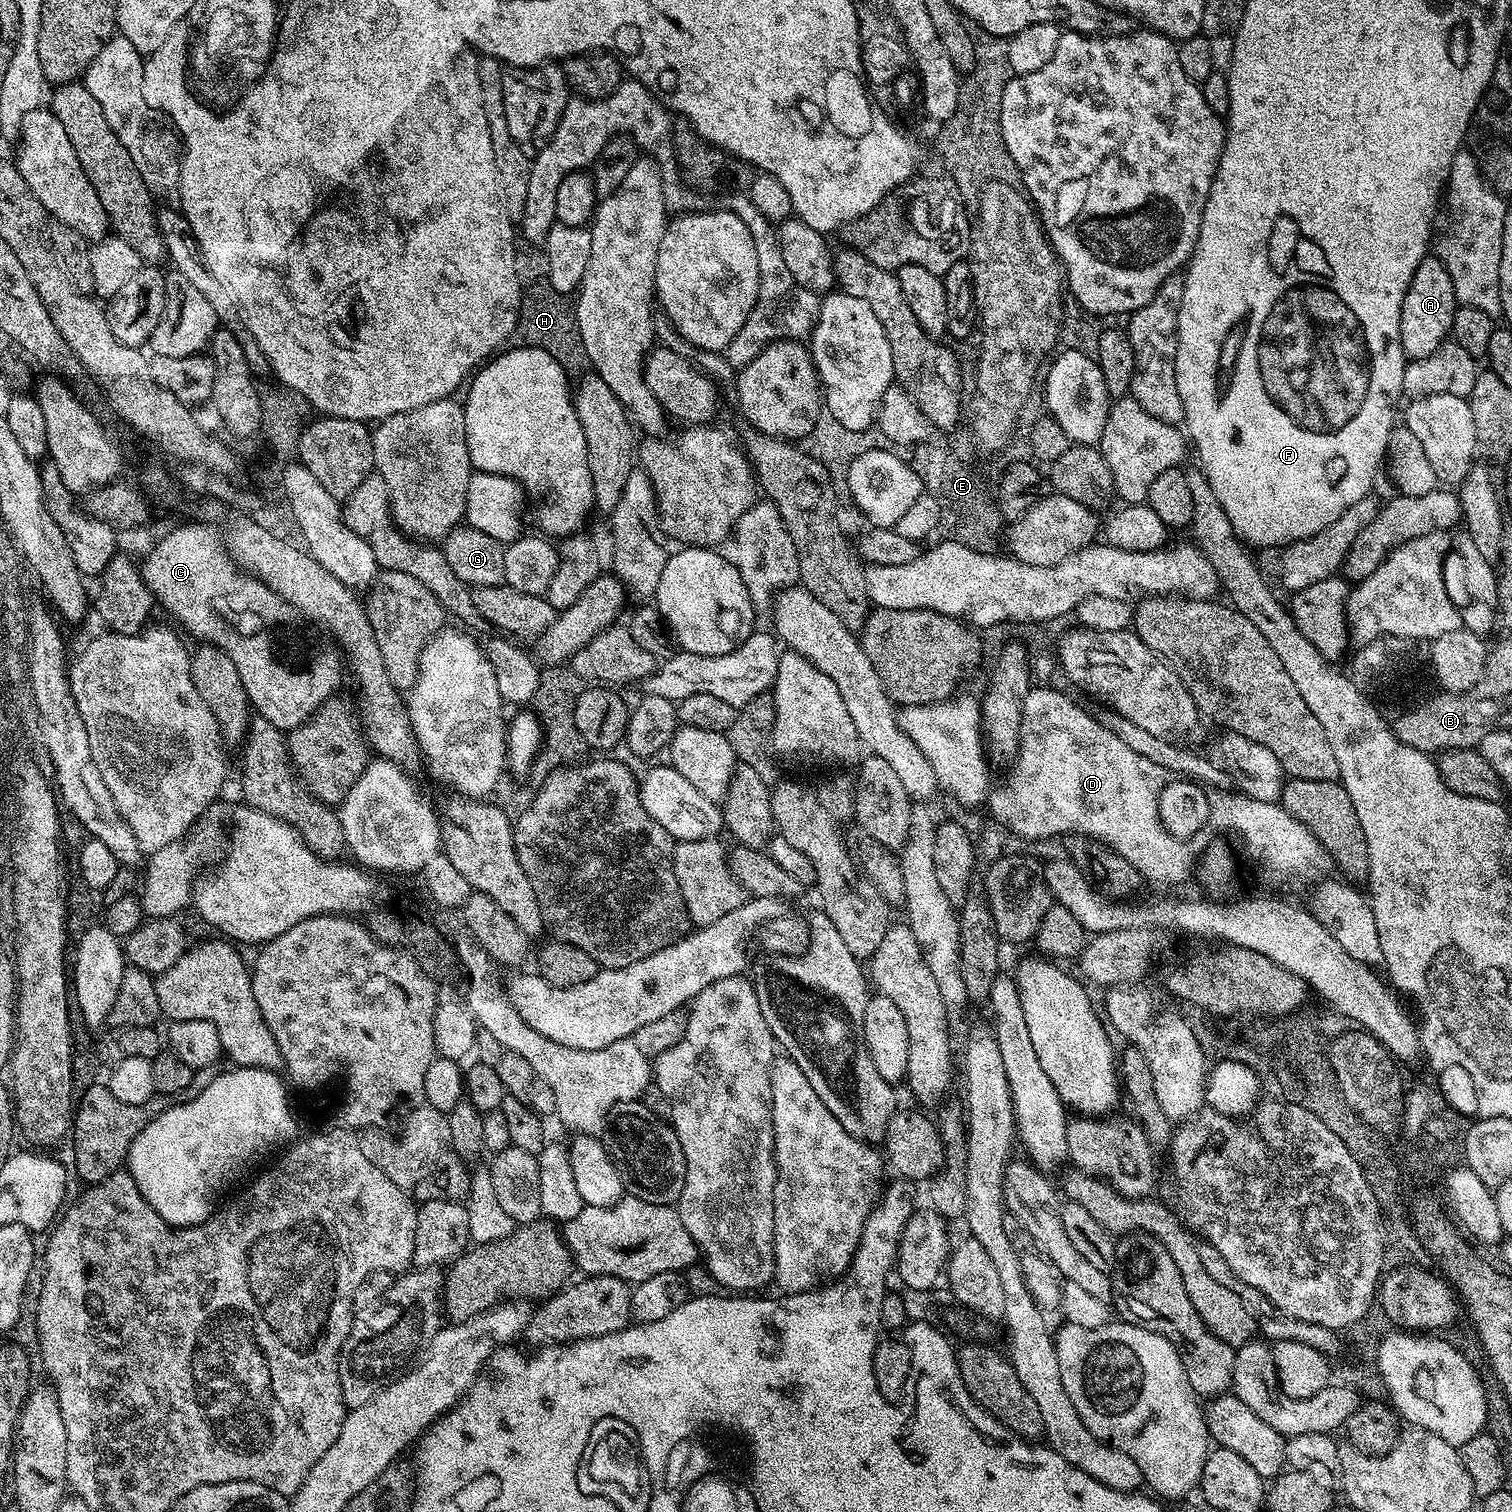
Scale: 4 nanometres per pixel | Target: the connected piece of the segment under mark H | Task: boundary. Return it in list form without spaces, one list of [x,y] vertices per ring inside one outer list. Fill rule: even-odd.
[[[547,286],[533,296],[525,295],[520,302],[520,317],[508,339],[508,348],[537,348],[546,350],[564,371],[569,374],[583,373],[586,368],[586,357],[582,346],[582,334],[578,330],[576,310],[573,301],[563,292],[556,292]]]

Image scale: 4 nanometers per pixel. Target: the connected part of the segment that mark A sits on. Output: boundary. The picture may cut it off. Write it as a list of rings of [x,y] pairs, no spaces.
[[[1434,254],[1425,256],[1422,262],[1418,262],[1418,270],[1414,270],[1414,278],[1410,278],[1406,298],[1402,298],[1400,341],[1408,360],[1426,358],[1426,354],[1434,354],[1438,346],[1446,343],[1452,331],[1457,307],[1454,282],[1450,282],[1450,274],[1446,274],[1446,266],[1442,266],[1442,262]]]

